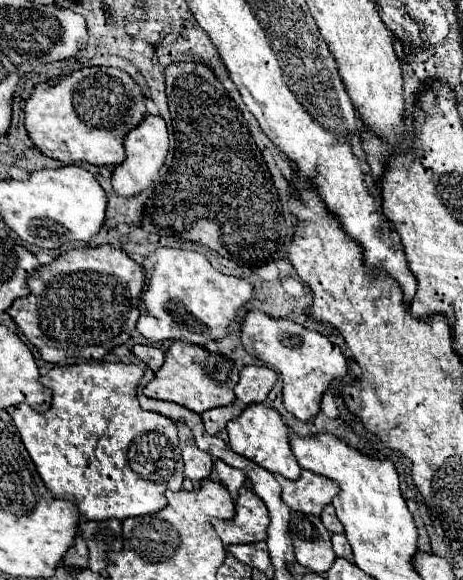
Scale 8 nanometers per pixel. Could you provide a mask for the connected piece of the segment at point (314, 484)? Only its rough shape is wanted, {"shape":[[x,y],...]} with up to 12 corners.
{"shape":[[303,470],[291,482],[275,474],[283,502],[303,514],[321,514],[339,486]]}

